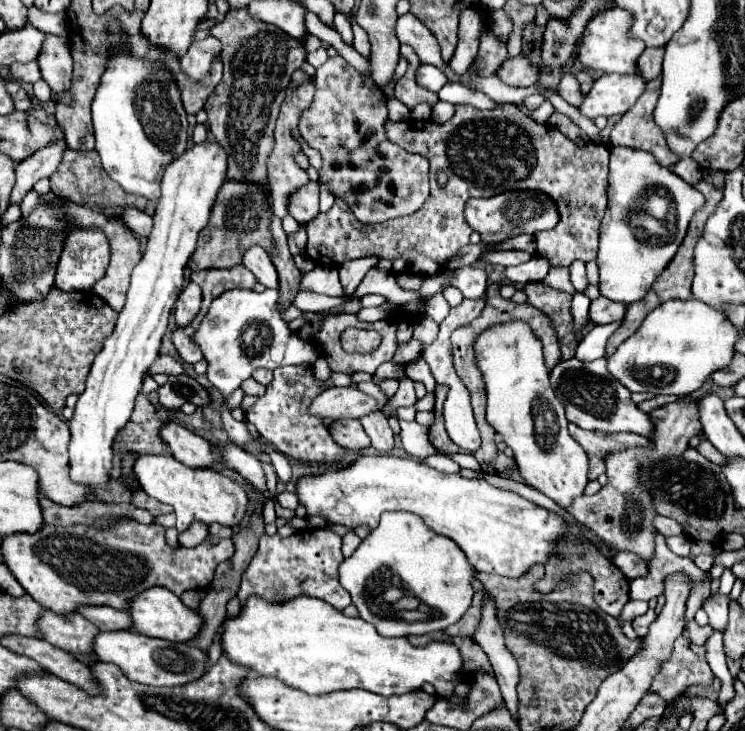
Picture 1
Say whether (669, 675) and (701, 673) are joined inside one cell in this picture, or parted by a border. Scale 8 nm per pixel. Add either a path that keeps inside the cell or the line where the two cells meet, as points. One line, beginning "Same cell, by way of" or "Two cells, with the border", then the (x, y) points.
Same cell, by way of (679, 665), (695, 667)

